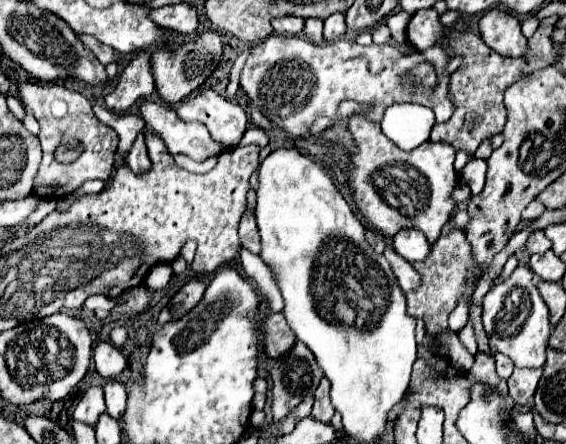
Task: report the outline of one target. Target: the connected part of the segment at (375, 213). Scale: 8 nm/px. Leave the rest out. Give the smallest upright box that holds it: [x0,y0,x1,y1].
[346,116,458,244]

